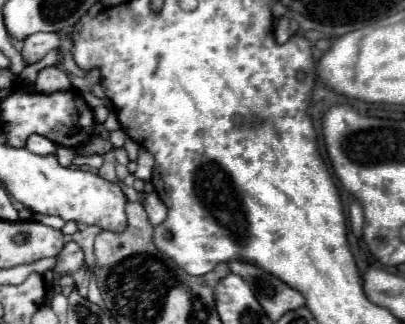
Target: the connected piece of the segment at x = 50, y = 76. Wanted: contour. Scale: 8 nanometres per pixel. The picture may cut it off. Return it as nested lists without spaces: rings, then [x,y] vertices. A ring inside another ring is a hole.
[[[55,66],[41,70],[41,72],[39,72],[39,78],[37,78],[37,82],[35,82],[35,86],[37,86],[37,90],[39,90],[41,94],[67,92],[67,90],[73,88],[71,82],[69,82],[69,78],[67,78],[67,74],[65,74],[61,68],[55,68]]]

